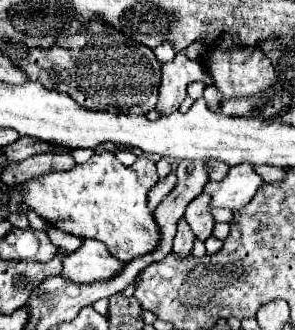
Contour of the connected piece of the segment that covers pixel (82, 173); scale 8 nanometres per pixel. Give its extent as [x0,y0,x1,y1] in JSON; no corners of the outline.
[21,153,159,263]

